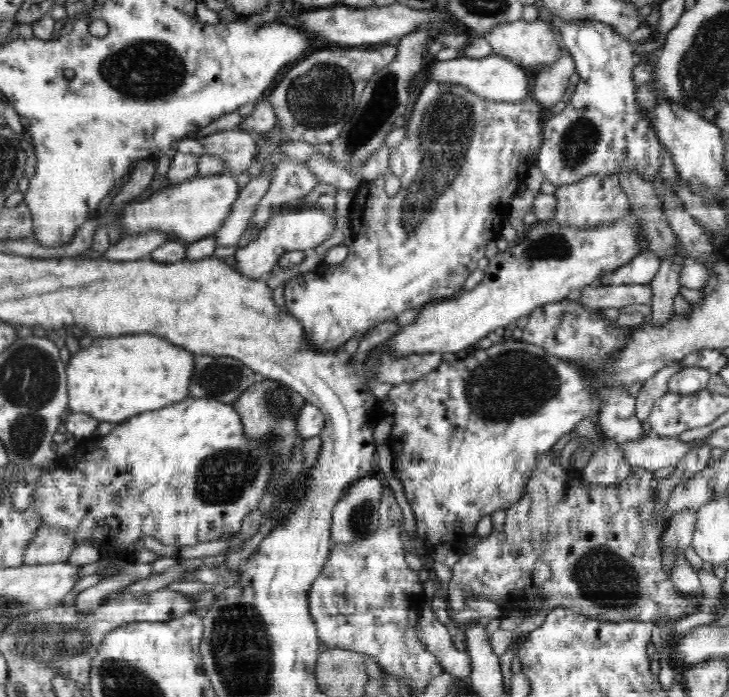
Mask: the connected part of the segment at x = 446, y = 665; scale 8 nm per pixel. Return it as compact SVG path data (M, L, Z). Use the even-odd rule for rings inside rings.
M430 601L424 604L424 612L419 616L417 625L420 641L435 654L443 670L453 677L468 678L471 672L470 655L455 648L448 628L438 621Z

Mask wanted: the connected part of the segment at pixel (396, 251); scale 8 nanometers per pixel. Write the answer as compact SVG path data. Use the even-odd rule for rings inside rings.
M427 82L425 84L418 96L418 100L416 100L408 123L404 124L405 138L396 148L390 148L384 153L390 162L390 172L396 178L399 178L399 182L401 182L400 190L390 197L386 192L387 189L384 189L386 179L383 175L371 181L360 182L354 192L355 196L349 210L349 219L354 236L352 236L353 242L349 246L346 260L337 265L328 264L324 273L318 273L316 268L314 268L314 270L310 270L306 274L298 274L298 276L290 279L285 284L284 299L286 300L286 310L302 321L302 331L304 331L304 337L306 337L310 347L316 347L316 349L338 349L344 346L353 336L362 337L368 330L378 326L381 322L396 320L396 317L404 310L422 308L433 300L451 299L463 291L465 280L474 270L478 269L478 260L482 260L485 256L486 244L490 240L496 240L499 236L505 215L508 214L507 207L512 198L516 197L520 185L526 180L526 173L529 170L530 163L535 166L537 164L538 154L543 141L542 112L543 106L530 98L530 96L516 103L494 102L477 96L464 86L437 84L436 82Z

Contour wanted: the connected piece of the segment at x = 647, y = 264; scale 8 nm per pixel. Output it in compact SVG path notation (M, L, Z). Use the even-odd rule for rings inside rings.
M644 250L638 256L634 256L628 264L616 268L595 284L601 286L649 284L658 272L660 264L661 258L657 254Z

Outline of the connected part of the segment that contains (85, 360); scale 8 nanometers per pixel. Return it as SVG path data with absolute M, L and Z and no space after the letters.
M150 333L97 337L88 348L78 349L67 363L69 407L74 412L85 412L99 421L122 423L130 417L180 402L189 396L194 358L192 353Z

